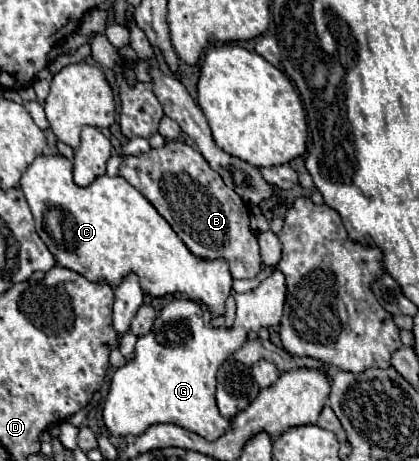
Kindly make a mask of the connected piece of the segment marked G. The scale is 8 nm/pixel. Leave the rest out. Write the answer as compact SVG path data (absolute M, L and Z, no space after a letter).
M280 269L272 271L254 291L248 291L244 295L236 295L236 321L232 329L208 329L202 321L200 303L184 297L172 299L156 317L156 331L152 331L144 337L138 337L136 343L136 357L134 361L126 363L124 367L116 369L108 397L104 401L104 423L112 435L140 435L154 423L174 423L180 425L192 433L198 433L200 437L208 441L220 439L224 433L230 431L230 421L220 415L214 399L216 389L216 371L224 363L226 357L230 357L242 343L246 341L248 331L258 331L260 327L272 327L278 325L282 319L282 307L286 301L286 277Z

